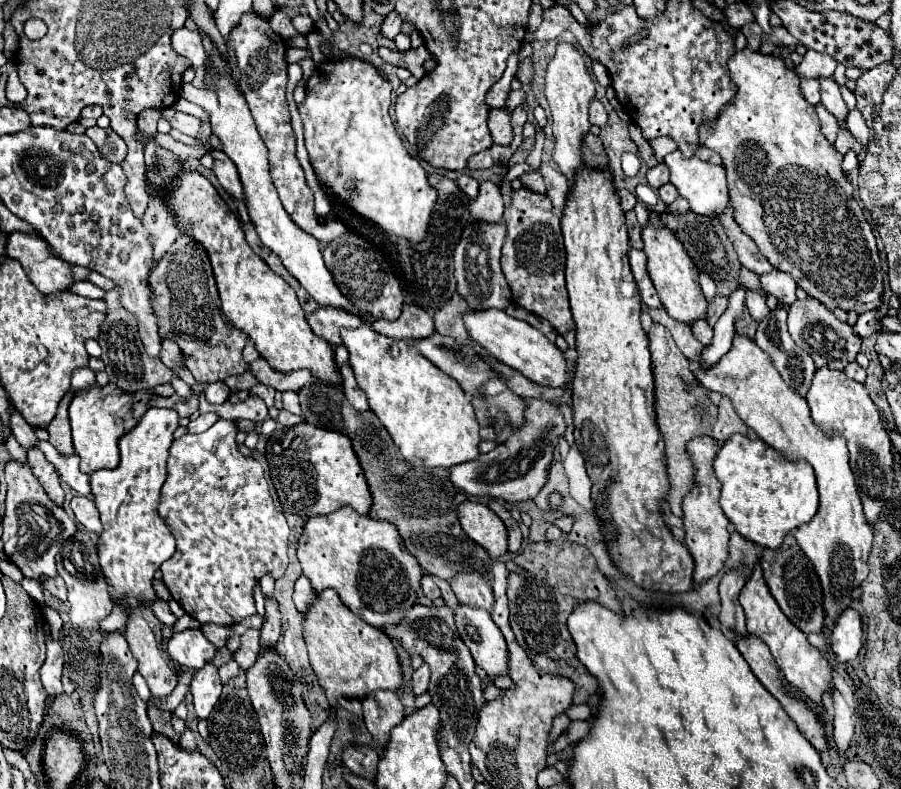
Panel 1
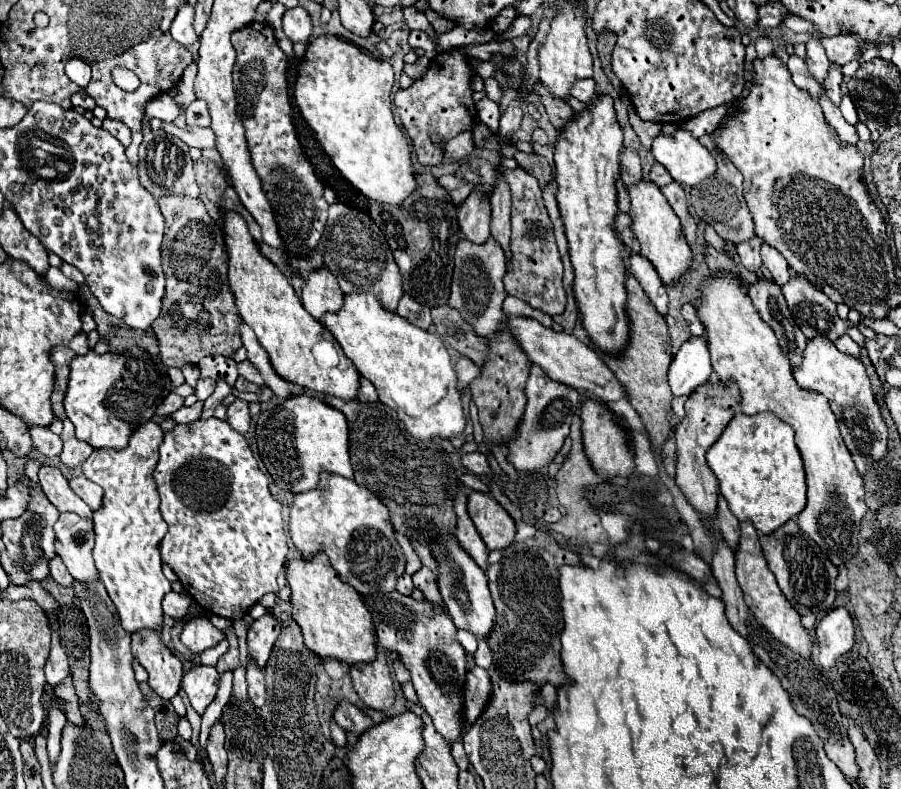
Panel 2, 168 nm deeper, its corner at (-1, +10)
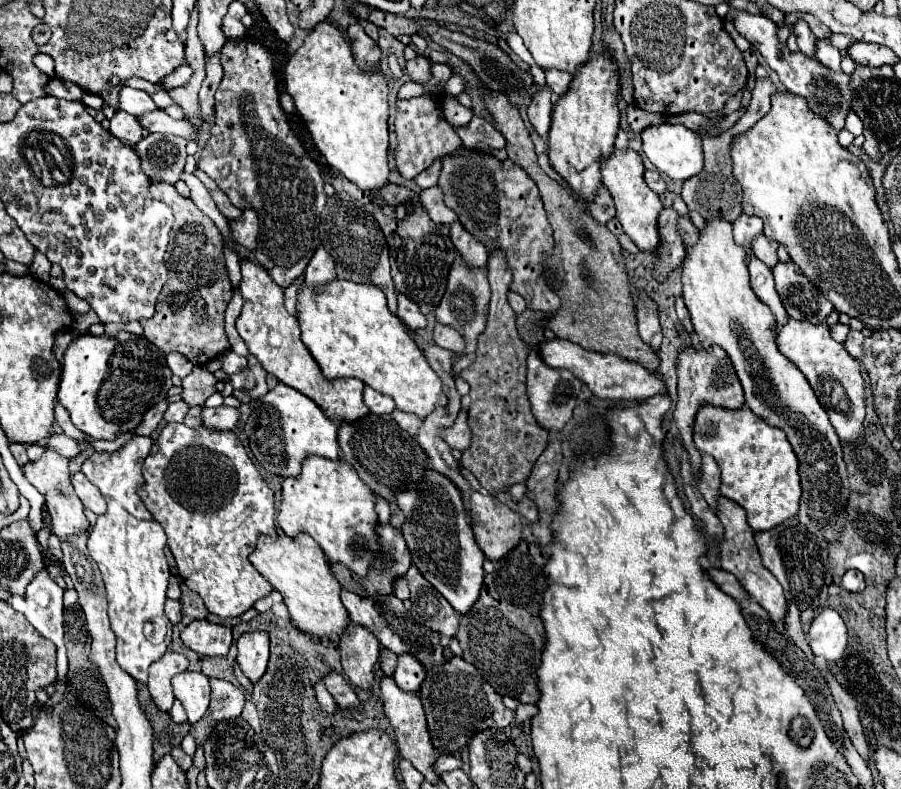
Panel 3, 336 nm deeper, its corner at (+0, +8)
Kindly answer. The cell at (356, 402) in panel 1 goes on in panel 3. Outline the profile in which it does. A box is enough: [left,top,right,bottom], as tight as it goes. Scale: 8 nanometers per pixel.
[364,386,396,414]

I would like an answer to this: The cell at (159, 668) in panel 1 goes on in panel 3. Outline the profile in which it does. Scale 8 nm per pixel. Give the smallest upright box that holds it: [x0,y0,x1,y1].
[148,652,188,712]

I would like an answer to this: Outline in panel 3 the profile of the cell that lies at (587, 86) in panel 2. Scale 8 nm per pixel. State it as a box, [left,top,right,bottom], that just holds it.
[544,68,572,96]

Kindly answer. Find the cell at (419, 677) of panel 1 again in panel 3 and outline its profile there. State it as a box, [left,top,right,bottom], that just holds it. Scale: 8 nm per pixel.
[380,650,396,676]

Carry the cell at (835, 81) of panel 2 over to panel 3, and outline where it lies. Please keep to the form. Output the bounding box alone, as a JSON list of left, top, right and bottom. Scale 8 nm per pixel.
[816,40,840,70]

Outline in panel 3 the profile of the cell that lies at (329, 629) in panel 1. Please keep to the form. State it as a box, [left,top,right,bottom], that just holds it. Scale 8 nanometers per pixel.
[250,532,350,638]

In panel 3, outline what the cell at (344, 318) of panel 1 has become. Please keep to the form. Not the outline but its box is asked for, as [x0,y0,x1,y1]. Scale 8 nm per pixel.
[304,246,336,286]

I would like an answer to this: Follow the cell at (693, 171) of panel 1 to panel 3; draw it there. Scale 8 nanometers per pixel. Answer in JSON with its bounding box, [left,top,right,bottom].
[642,124,704,180]

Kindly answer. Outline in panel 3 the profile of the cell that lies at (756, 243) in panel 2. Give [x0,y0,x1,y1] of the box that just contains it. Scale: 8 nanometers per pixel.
[734,212,762,252]

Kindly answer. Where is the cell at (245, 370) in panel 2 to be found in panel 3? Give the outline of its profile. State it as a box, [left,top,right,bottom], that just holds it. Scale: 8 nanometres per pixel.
[222,350,248,376]

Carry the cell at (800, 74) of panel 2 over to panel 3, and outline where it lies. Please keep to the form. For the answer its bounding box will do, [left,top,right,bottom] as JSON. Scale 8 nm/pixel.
[730,10,852,130]

